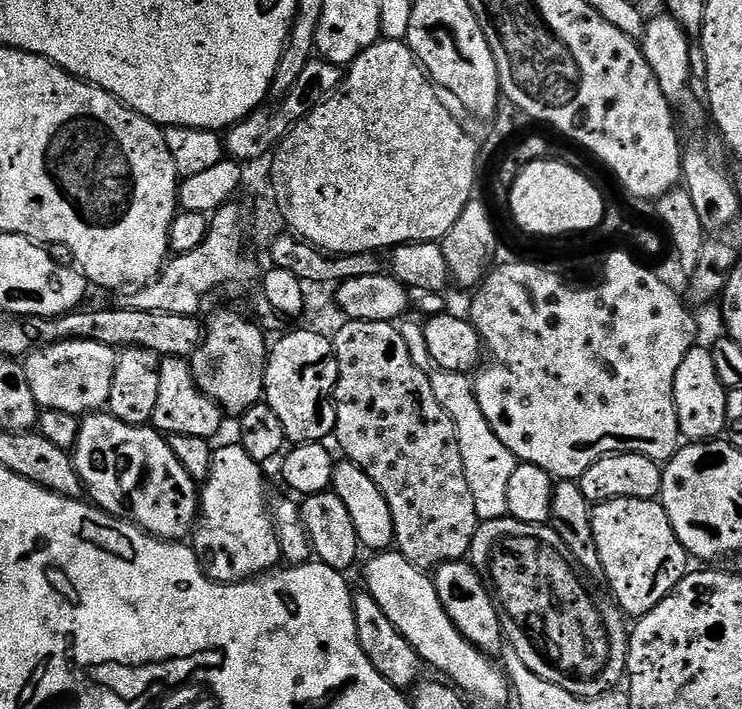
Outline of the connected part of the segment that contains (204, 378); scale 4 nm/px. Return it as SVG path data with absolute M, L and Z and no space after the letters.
M220 308L208 324L203 325L202 339L196 346L196 351L190 357L190 365L196 388L201 394L210 397L225 413L240 418L264 400L264 371L268 365L268 353L270 351L269 341L264 341L265 329L261 328L255 319L243 316L240 312L231 312L228 308Z

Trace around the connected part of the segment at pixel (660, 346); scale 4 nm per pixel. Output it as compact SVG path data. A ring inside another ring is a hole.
M612 256L611 263L608 264L607 284L596 291L573 294L552 276L544 275L544 272L534 268L521 267L517 262L510 262L501 268L493 267L475 289L474 295L476 297L472 300L470 319L480 335L481 345L487 351L488 348L492 351L489 356L487 353L486 359L474 376L478 406L482 406L482 414L486 414L486 422L490 422L494 434L502 438L502 446L513 452L517 461L538 466L557 481L579 481L581 474L603 456L613 456L616 452L633 452L657 462L667 462L676 453L677 448L681 447L682 437L674 406L674 374L678 374L682 358L686 358L690 349L698 344L696 320L691 312L693 309L685 303L681 293L670 290L661 279L656 280L654 276L649 276L648 272L640 271L640 268L636 268L632 261L624 256Z

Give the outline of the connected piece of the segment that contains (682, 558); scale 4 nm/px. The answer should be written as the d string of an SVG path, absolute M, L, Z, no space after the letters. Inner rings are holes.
M614 498L604 500L592 509L592 529L594 542L598 542L598 554L602 558L602 570L606 588L612 591L616 599L615 607L625 617L639 618L650 614L662 598L666 598L682 582L682 578L690 571L688 551L678 542L678 534L674 534L674 526L670 526L670 518L660 504L659 499L639 500L638 498Z

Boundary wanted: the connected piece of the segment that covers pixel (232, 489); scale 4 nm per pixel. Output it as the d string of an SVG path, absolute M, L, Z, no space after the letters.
M240 442L224 444L213 451L210 474L198 492L198 536L200 532L201 542L224 559L223 579L228 582L263 576L281 563L263 470L262 464L255 461Z

